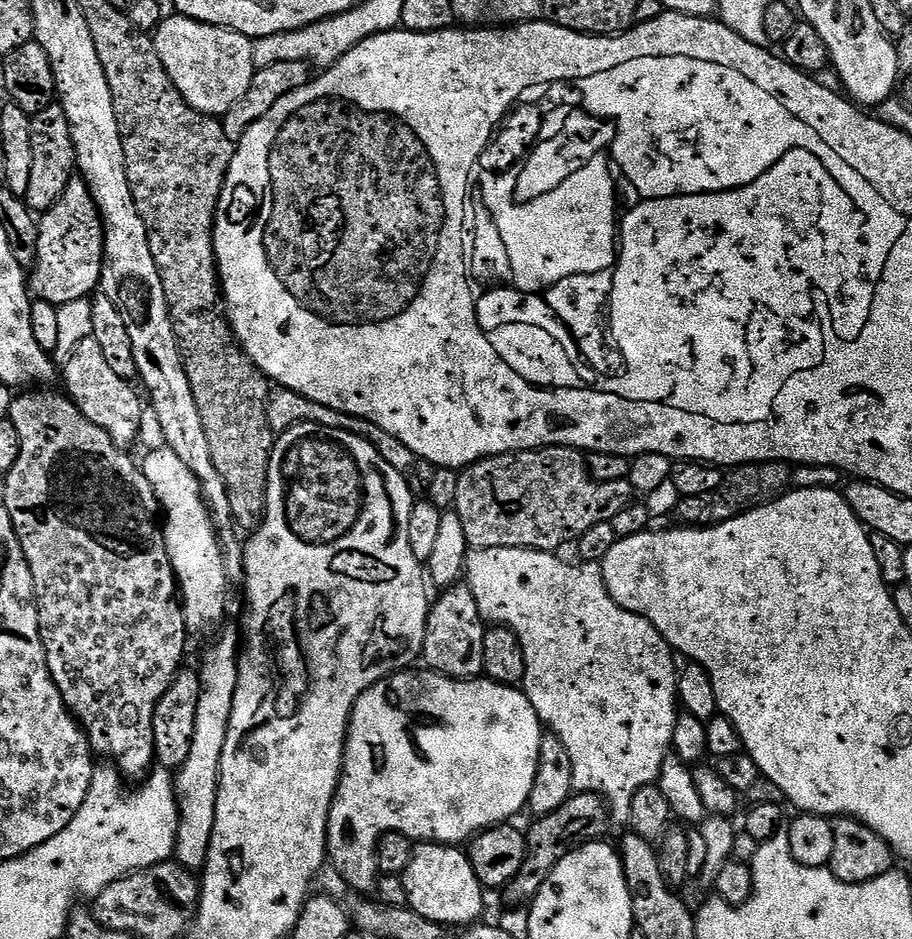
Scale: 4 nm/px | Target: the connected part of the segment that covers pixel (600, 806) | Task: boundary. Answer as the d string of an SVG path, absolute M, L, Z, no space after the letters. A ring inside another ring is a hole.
M593 792L573 794L565 804L558 806L554 814L546 814L531 821L532 829L527 829L528 849L526 858L522 862L522 870L514 874L512 881L502 889L502 896L508 904L531 905L532 899L542 890L542 882L562 862L567 852L572 851L577 842L596 842L610 825L610 809L603 796L596 796Z

